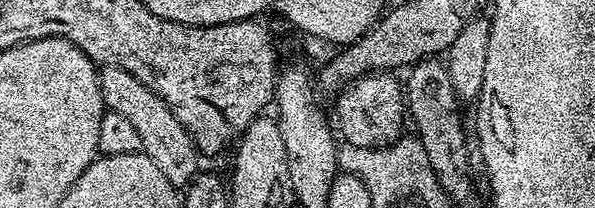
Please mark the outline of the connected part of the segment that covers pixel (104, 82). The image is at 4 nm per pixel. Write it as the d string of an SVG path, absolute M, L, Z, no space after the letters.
M102 66L98 71L98 79L107 110L120 112L120 116L136 127L136 133L142 141L141 153L148 155L174 186L189 186L199 173L200 153L193 136L184 128L184 124L180 124L180 120L176 120L172 108L168 108L168 104L164 104L164 100L160 100L152 88L144 88L144 84L140 84L140 80L136 80L136 76L124 68Z

